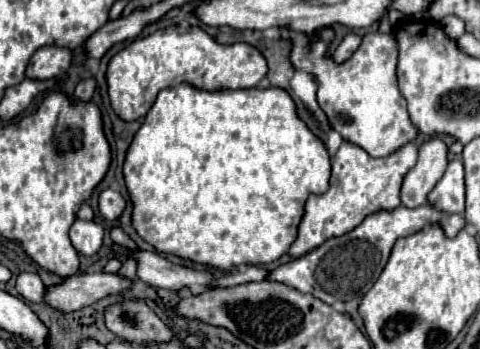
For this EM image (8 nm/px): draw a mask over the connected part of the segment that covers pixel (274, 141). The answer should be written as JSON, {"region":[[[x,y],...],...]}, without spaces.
{"region":[[[180,84],[176,88],[166,88],[158,94],[158,98],[152,104],[152,108],[148,110],[140,130],[134,134],[132,144],[128,146],[122,172],[124,172],[126,190],[132,200],[132,226],[142,240],[152,244],[158,252],[174,254],[174,256],[180,256],[194,264],[204,264],[204,266],[216,268],[220,272],[226,272],[226,270],[232,270],[242,264],[270,264],[288,252],[290,244],[296,238],[296,226],[300,224],[308,196],[324,194],[328,190],[330,156],[328,156],[324,144],[318,138],[314,138],[314,134],[306,128],[306,124],[296,116],[294,102],[288,96],[288,92],[284,92],[280,88],[206,92],[206,90],[196,90],[190,84]]]}

